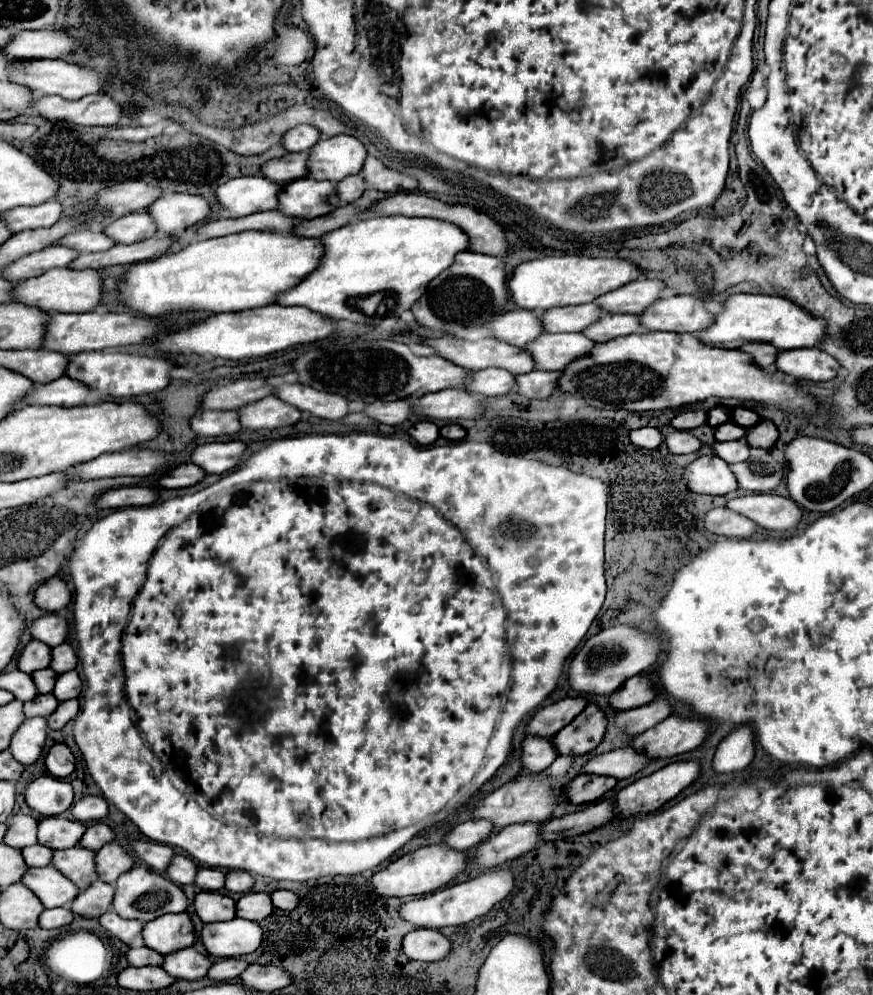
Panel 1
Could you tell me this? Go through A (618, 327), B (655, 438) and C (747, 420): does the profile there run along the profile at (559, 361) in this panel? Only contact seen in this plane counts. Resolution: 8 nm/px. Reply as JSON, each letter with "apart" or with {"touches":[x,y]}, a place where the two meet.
{"A":{"touches":[587,337]},"B":"apart","C":"apart"}

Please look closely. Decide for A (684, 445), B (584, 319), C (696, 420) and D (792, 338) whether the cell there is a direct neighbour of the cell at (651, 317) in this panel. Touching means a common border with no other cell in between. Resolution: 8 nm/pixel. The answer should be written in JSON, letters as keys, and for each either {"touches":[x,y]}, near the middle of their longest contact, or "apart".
{"A":"apart","B":"apart","C":"apart","D":{"touches":[707,327]}}

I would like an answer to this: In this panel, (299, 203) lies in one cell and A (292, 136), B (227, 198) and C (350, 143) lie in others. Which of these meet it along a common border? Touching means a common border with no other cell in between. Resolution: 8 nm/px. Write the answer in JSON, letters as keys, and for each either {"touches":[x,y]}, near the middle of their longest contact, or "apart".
{"A":"apart","B":{"touches":[277,197]},"C":{"touches":[321,180]}}

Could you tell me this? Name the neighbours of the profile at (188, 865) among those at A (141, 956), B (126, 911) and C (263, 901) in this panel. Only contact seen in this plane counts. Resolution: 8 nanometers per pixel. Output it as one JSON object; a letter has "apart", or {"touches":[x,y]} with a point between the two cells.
{"A":"apart","B":{"touches":[171,880]},"C":"apart"}

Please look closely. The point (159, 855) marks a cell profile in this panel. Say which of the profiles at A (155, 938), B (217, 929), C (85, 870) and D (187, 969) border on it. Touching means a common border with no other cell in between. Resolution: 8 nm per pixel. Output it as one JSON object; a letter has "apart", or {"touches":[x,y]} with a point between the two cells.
{"A":"apart","B":"apart","C":"apart","D":"apart"}

